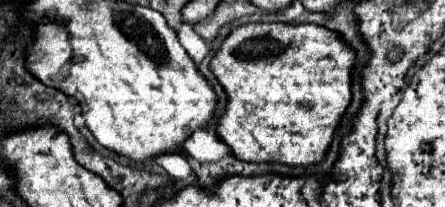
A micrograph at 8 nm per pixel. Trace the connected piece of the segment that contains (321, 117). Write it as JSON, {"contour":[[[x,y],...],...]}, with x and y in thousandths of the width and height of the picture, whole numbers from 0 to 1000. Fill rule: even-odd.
{"contour":[[[551,111],[524,140],[470,304],[510,449],[510,517],[488,585],[492,671],[542,778],[627,778],[699,797],[726,778],[762,565],[789,488],[789,333],[798,256],[748,150],[699,111]]]}

